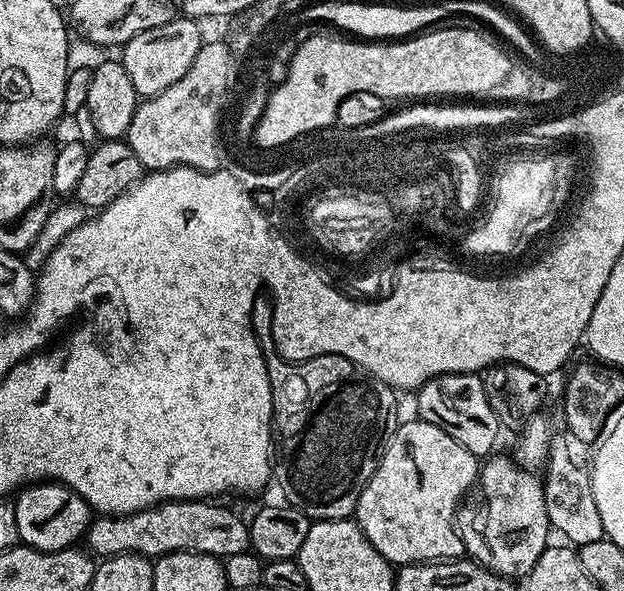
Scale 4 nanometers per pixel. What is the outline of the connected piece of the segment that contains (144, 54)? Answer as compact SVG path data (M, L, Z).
M175 18L164 26L144 30L144 34L136 34L136 38L121 45L122 65L124 70L128 70L128 78L132 78L132 86L138 91L139 97L160 94L160 90L168 90L172 82L180 82L180 78L188 74L192 62L196 62L196 54L204 43L198 24L199 21L194 18Z

